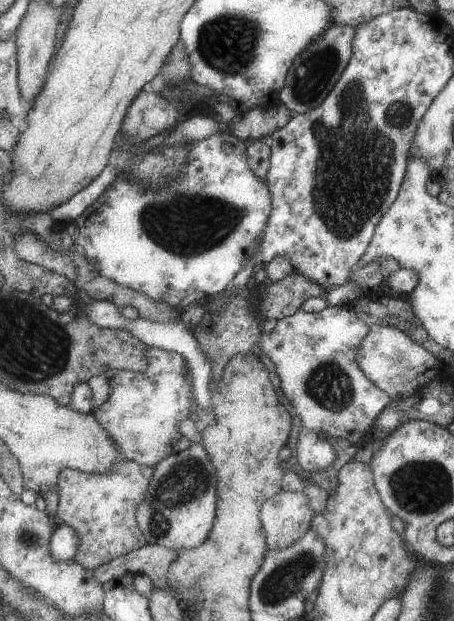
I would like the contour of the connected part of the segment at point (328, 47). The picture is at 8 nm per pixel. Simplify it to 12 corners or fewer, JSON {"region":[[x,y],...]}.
{"region":[[332,24],[295,58],[278,93],[291,114],[340,78],[358,26]]}

